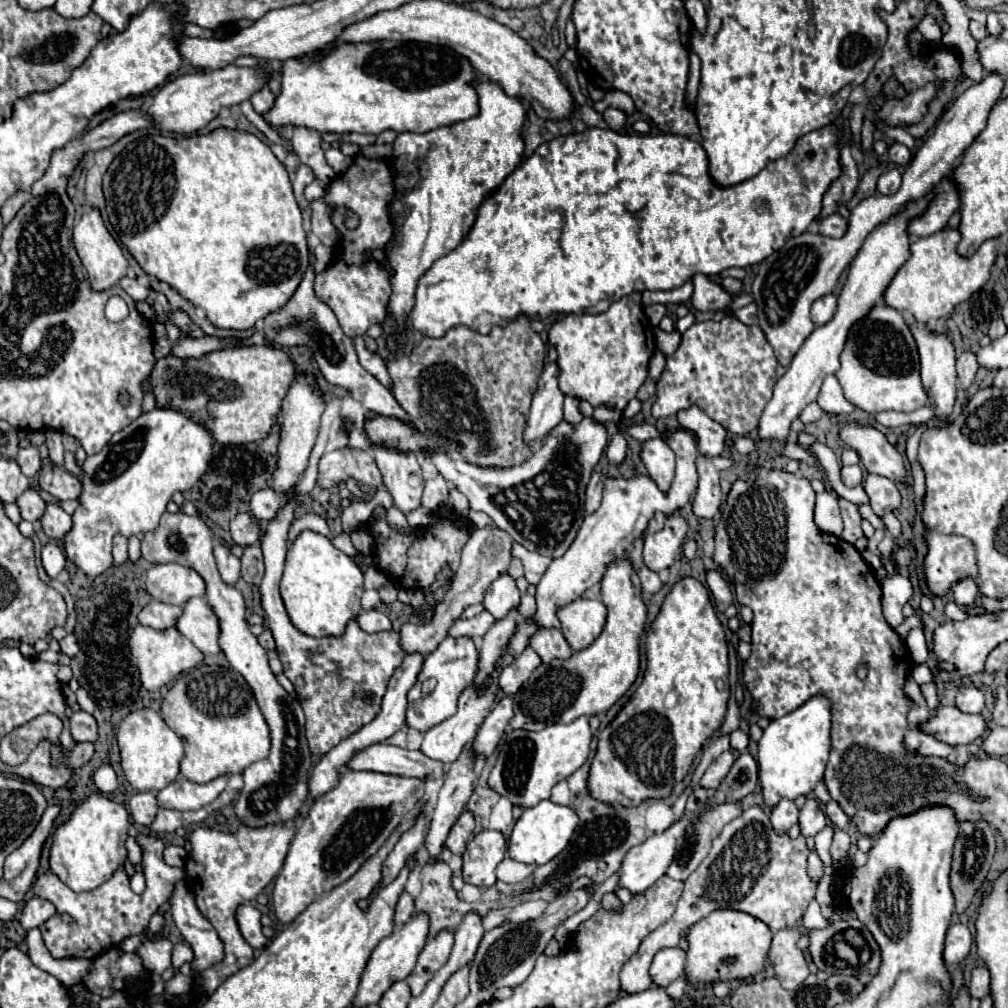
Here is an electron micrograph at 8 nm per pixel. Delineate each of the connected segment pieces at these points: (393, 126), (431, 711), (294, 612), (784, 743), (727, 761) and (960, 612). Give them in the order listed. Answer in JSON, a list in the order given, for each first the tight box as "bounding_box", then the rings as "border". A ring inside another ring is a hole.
[{"bounding_box":[262,42,478,134],"border":[[[346,42],[338,50],[330,50],[322,62],[302,62],[302,56],[282,62],[282,84],[274,106],[262,114],[272,126],[302,126],[318,132],[360,132],[380,134],[384,130],[394,132],[430,132],[440,126],[468,120],[478,114],[478,94],[470,86],[476,78],[472,64],[444,46],[420,44],[420,42]]]},{"bounding_box":[406,638,478,732],"border":[[[444,638],[442,644],[424,658],[424,666],[418,674],[418,680],[414,688],[408,692],[408,714],[406,714],[406,724],[410,728],[416,728],[420,732],[430,730],[432,726],[440,724],[442,720],[450,718],[456,712],[456,702],[460,692],[474,682],[474,676],[478,674],[478,650],[472,638]],[[428,678],[436,678],[436,688],[428,694],[422,696],[422,684]]]},{"bounding_box":[280,530,362,636],"border":[[[304,530],[288,548],[286,568],[280,582],[280,594],[292,624],[308,636],[340,636],[348,620],[360,612],[362,570],[358,564],[338,550],[328,536]]]},{"bounding_box":[758,694,832,808],"border":[[[822,694],[812,696],[796,710],[768,724],[758,742],[758,776],[766,806],[772,808],[778,804],[780,798],[794,800],[796,796],[802,794],[806,796],[814,790],[816,782],[824,776],[828,754],[832,748],[830,730],[832,730],[832,706],[830,698]]]},{"bounding_box":[700,750,734,788],"border":[[[728,750],[728,752],[722,752],[722,754],[708,766],[708,770],[704,772],[704,776],[700,778],[700,786],[702,786],[702,788],[716,788],[716,786],[722,782],[722,778],[728,774],[732,762],[734,762],[732,752],[730,752],[730,750]]]},{"bounding_box":[945,601,972,621],"border":[[[953,601],[949,602],[945,608],[948,619],[953,621],[963,621],[965,618],[972,617],[964,609],[958,607]]]}]

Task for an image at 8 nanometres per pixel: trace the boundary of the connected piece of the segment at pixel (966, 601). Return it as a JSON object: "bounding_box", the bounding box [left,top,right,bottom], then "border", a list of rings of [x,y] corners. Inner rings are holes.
{"bounding_box":[952,578,978,608],"border":[[[966,578],[962,582],[958,582],[954,588],[952,588],[952,594],[954,594],[954,602],[958,606],[964,606],[964,608],[970,608],[976,604],[978,600],[978,588],[974,584],[972,578]]]}

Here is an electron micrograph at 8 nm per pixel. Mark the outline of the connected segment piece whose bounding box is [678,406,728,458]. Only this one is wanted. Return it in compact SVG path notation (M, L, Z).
M690 406L686 410L678 412L678 422L684 430L690 430L696 434L696 444L700 448L700 454L706 458L716 458L726 448L728 432L724 426L714 422L710 416L706 416L698 406Z

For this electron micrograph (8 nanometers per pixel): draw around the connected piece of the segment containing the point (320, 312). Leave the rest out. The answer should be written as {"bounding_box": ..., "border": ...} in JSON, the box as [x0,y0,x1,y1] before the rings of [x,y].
{"bounding_box":[262,264,410,420],"border":[[[310,264],[304,280],[300,282],[300,286],[294,292],[294,296],[290,298],[290,302],[284,308],[280,308],[280,310],[276,310],[264,318],[262,330],[268,338],[268,342],[280,344],[280,346],[296,346],[296,344],[308,346],[314,352],[314,360],[318,362],[318,368],[320,368],[322,376],[326,378],[326,382],[346,388],[352,394],[352,398],[358,400],[370,412],[410,420],[408,414],[400,408],[400,404],[392,396],[392,392],[386,390],[386,386],[382,386],[370,372],[366,372],[360,366],[358,356],[356,356],[354,346],[352,346],[352,340],[338,326],[334,312],[324,302],[320,302],[316,298],[312,286],[314,286],[314,268]]]}

